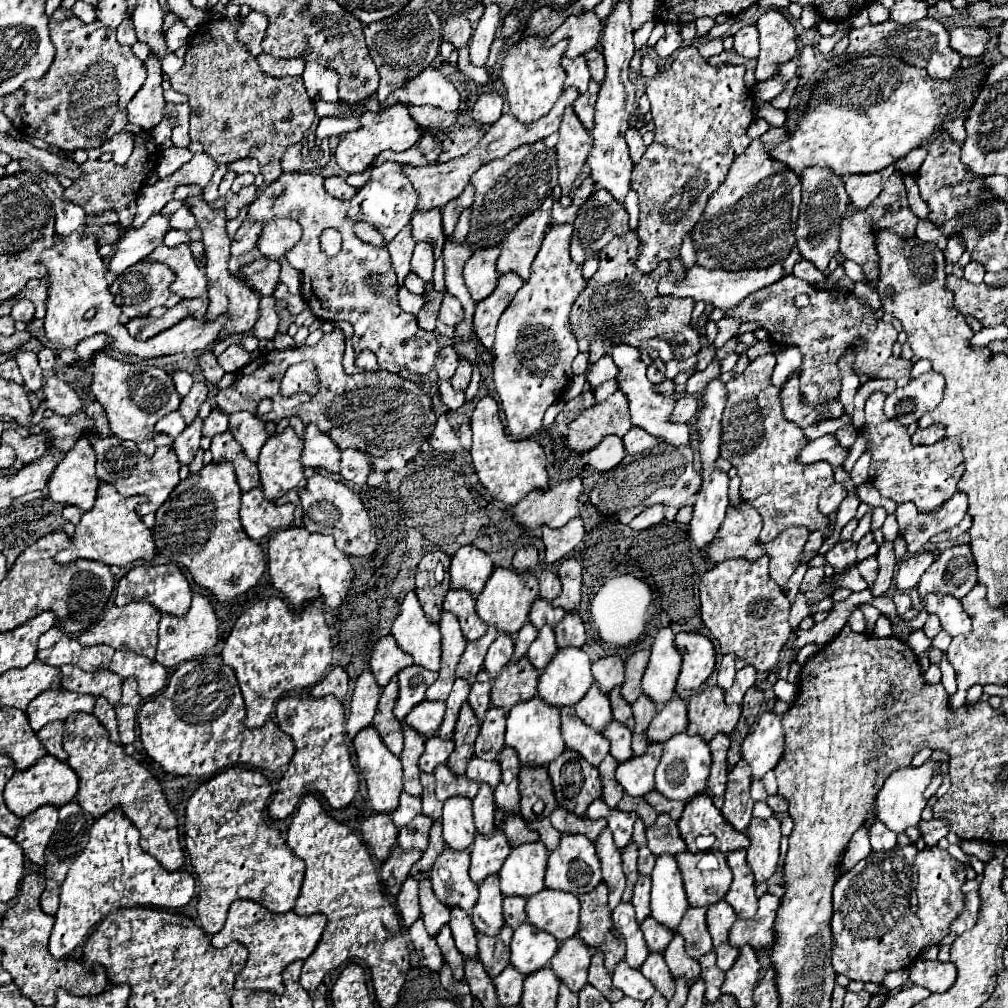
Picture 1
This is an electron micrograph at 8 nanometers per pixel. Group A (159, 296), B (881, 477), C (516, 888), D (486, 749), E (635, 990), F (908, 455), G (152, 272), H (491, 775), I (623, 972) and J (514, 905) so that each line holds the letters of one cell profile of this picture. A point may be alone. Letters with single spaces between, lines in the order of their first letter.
A G
B F
C
D
E I
H
J

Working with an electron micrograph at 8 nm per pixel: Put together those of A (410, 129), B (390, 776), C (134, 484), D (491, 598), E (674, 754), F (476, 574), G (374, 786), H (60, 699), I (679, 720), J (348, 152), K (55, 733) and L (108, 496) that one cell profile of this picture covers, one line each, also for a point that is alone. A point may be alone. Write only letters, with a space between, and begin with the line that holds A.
A J
B G
C
D
E
F
H
I
K
L

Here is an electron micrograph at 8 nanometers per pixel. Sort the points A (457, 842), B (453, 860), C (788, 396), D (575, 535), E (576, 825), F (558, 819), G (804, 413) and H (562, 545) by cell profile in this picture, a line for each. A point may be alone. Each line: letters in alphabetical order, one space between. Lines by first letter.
A
B
C G
D H
E F

